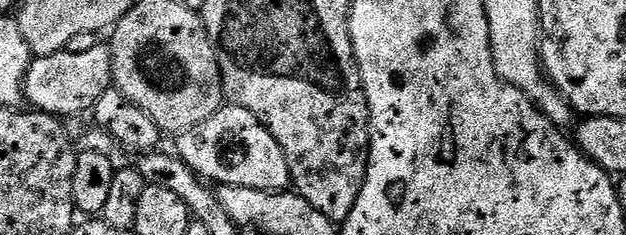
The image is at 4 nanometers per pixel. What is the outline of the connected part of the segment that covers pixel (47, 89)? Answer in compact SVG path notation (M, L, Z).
M97 45L90 53L70 53L67 49L52 56L33 58L22 84L24 98L29 108L45 111L47 115L65 117L91 112L98 97L113 86L114 56L111 46Z

